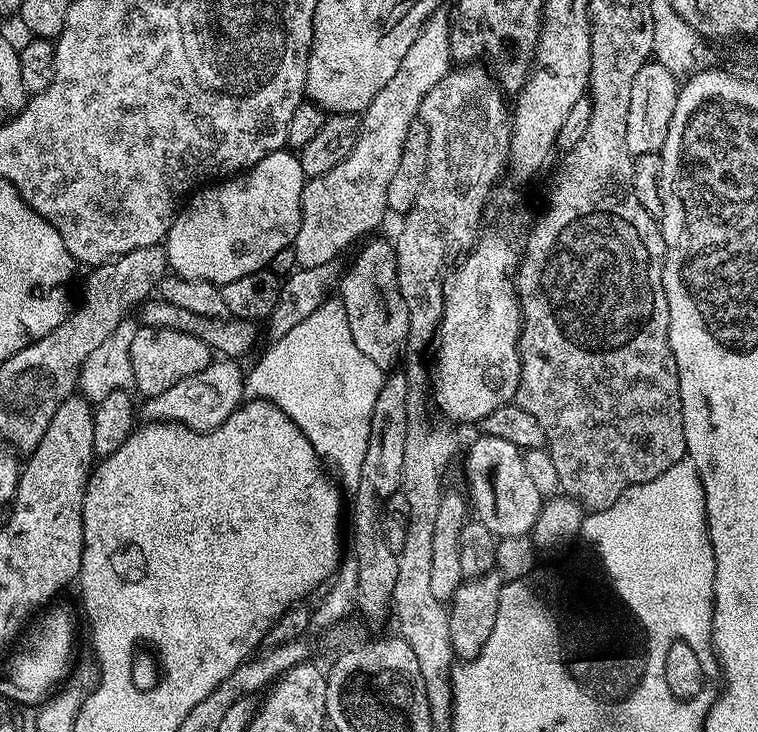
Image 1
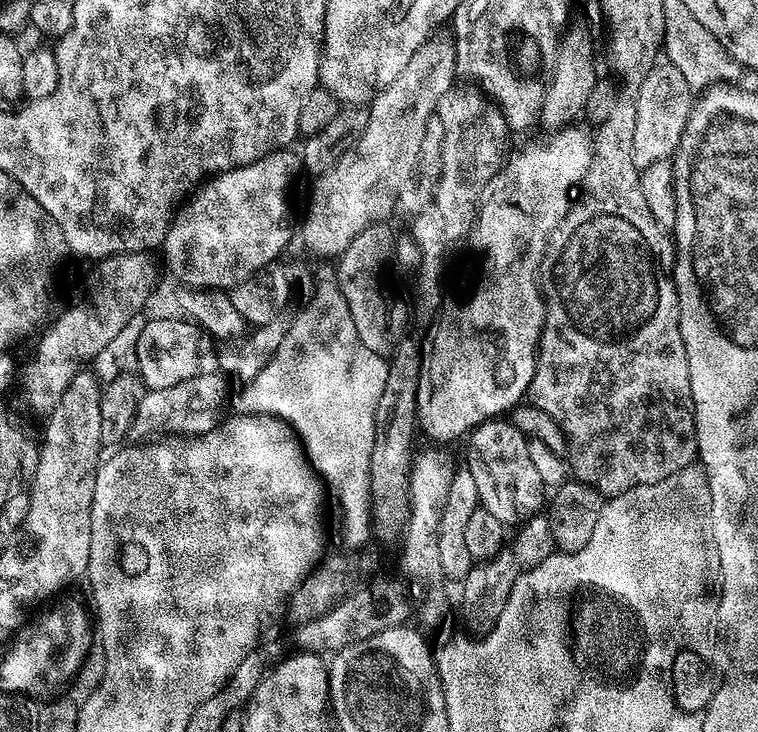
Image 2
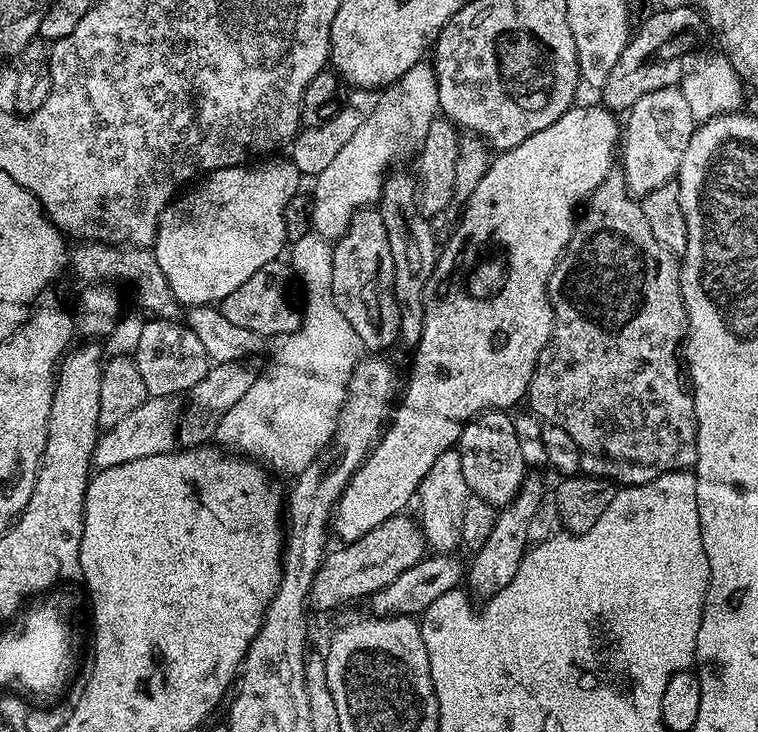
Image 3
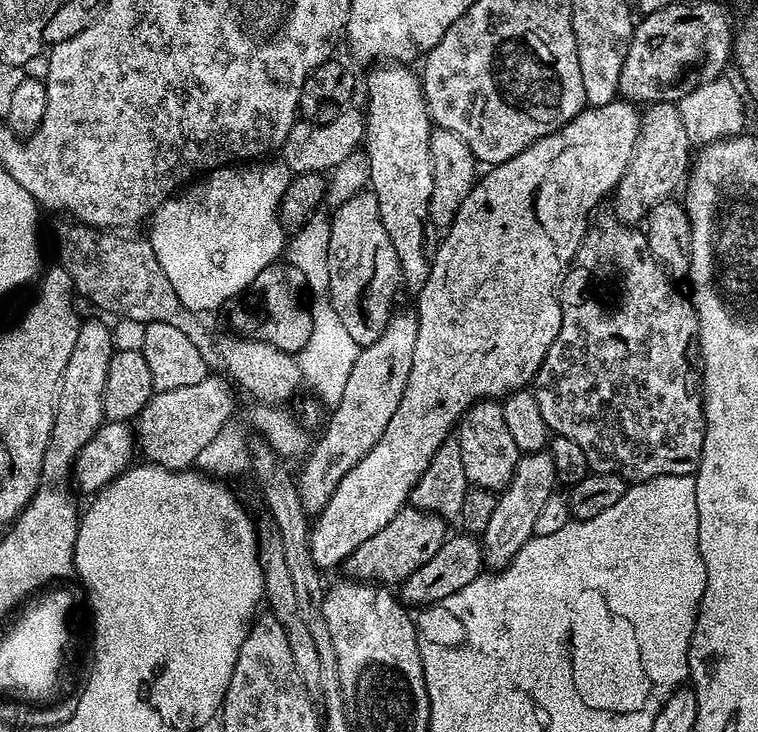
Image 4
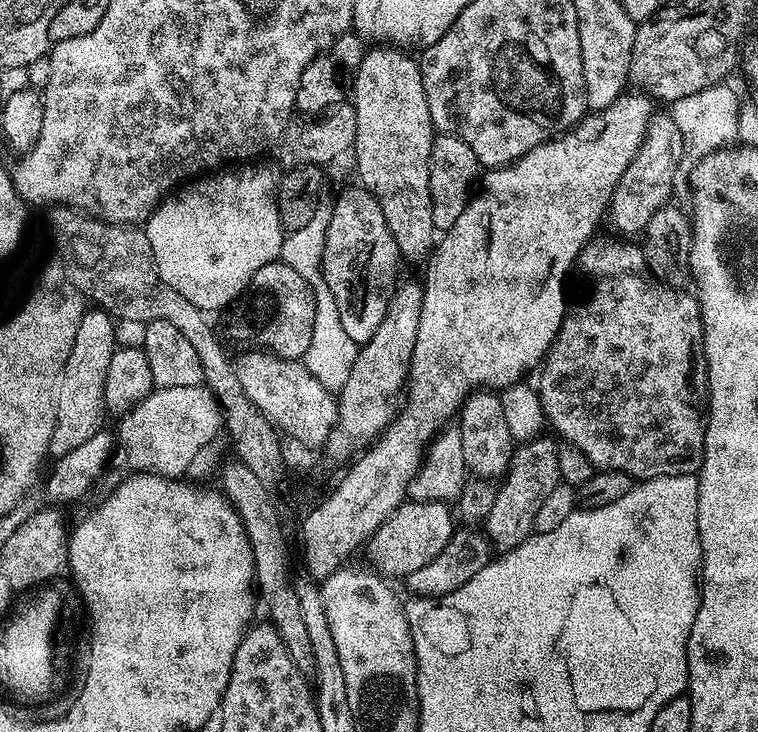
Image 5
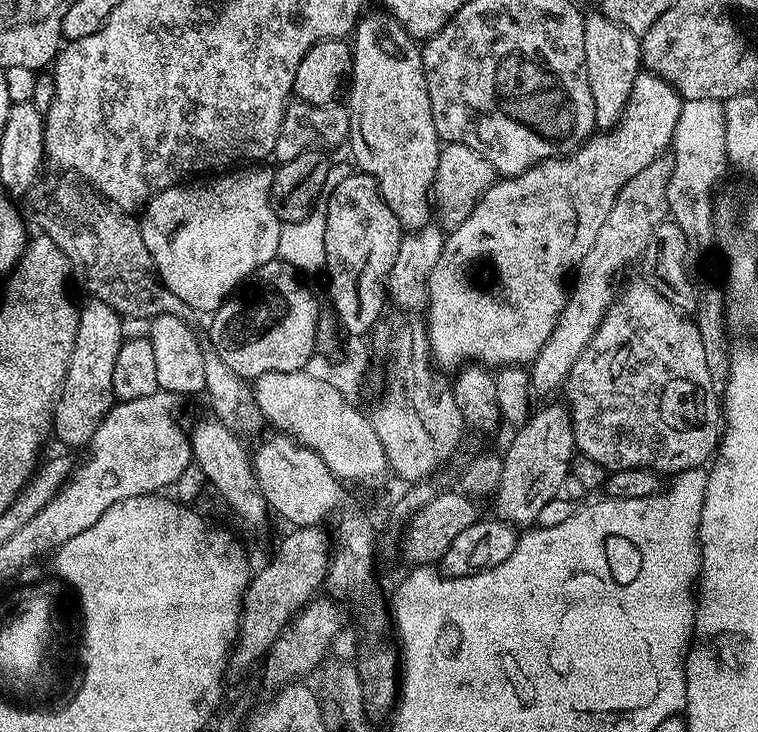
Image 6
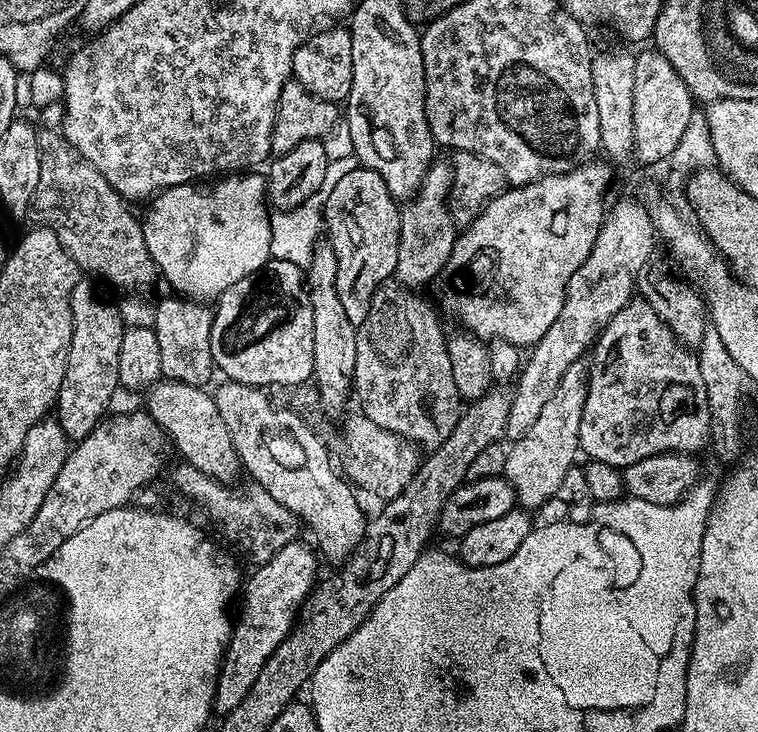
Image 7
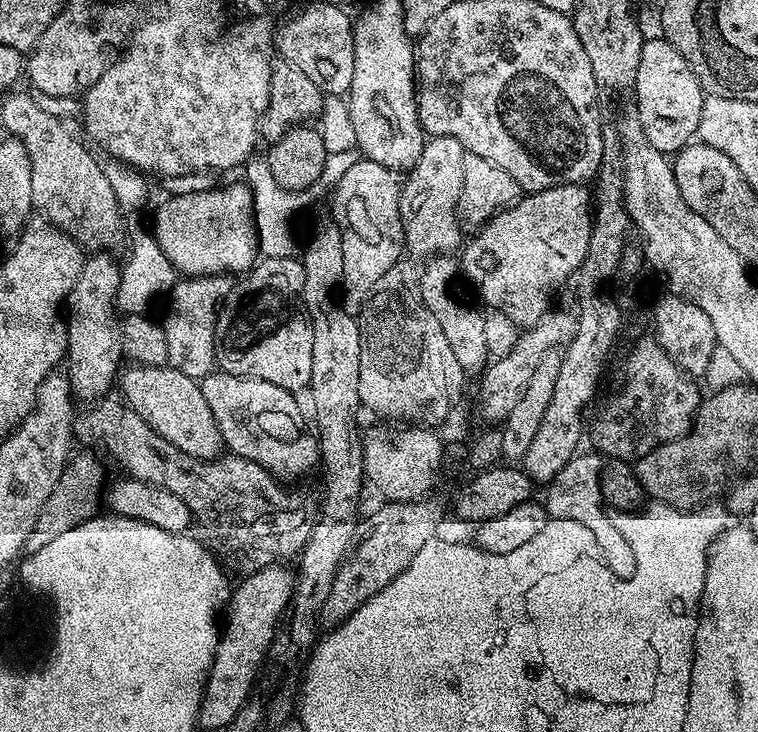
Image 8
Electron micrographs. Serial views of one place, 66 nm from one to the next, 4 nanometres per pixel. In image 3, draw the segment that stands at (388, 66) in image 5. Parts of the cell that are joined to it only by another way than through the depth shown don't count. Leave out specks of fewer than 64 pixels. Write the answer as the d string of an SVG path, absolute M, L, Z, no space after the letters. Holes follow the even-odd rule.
M389 175L378 201L382 222L386 222L386 238L390 238L390 254L394 258L394 275L391 277L392 293L400 311L399 347L415 350L420 345L424 325L424 291L426 282L436 265L438 240L432 233L418 203L418 180L412 176Z

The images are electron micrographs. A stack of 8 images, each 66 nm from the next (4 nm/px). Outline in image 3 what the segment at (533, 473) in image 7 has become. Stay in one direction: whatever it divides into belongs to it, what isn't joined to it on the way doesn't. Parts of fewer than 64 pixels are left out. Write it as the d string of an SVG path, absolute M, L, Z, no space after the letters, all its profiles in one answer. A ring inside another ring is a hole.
M525 475L518 494L509 504L503 505L496 513L494 528L486 544L474 552L472 565L466 568L466 588L473 597L487 598L498 594L506 586L510 586L510 578L518 574L518 566L525 552L530 547L528 535L532 532L532 523L544 504L544 480L540 476ZM468 584L468 585L467 585ZM476 595L476 596L475 596Z

